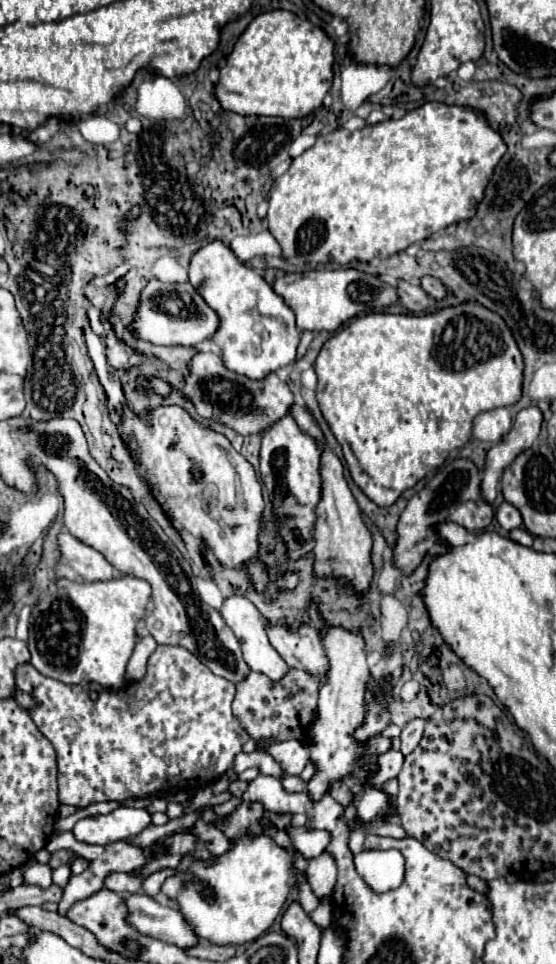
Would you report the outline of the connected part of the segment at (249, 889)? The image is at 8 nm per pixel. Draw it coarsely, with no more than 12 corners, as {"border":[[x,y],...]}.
{"border":[[245,835],[161,891],[197,935],[243,945],[291,891],[291,853]]}

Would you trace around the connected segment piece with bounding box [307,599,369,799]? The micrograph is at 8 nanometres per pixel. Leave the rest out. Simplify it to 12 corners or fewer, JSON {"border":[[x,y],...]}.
{"border":[[319,601],[309,619],[329,659],[319,691],[311,761],[319,799],[349,775],[365,715],[365,639],[329,625]]}

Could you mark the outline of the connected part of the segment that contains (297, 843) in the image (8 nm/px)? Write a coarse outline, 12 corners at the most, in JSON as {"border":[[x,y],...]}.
{"border":[[287,827],[291,847],[307,859],[329,845],[327,831]]}

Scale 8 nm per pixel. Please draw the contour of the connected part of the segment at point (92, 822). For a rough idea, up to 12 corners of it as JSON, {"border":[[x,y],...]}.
{"border":[[119,807],[85,817],[77,841],[105,845],[135,837],[151,823],[147,809]]}

